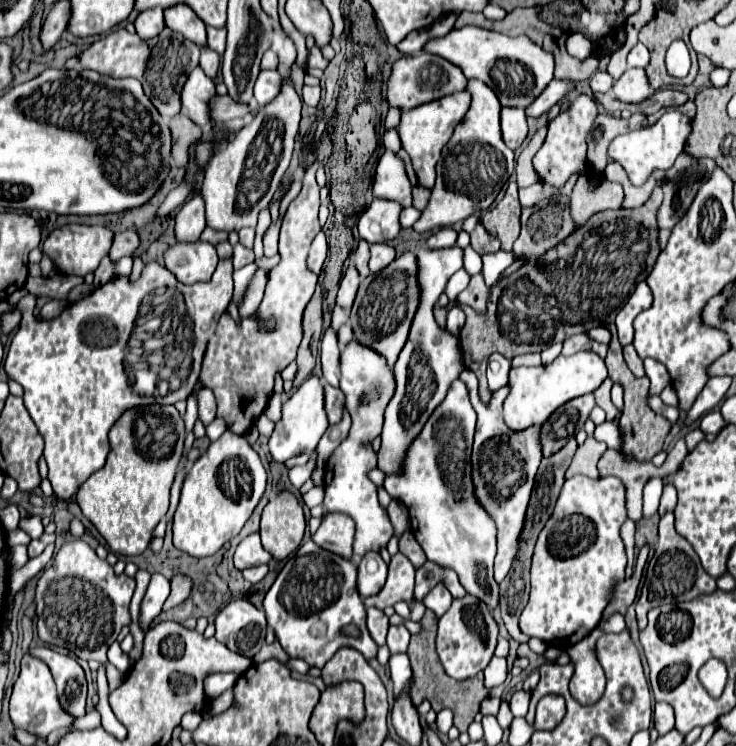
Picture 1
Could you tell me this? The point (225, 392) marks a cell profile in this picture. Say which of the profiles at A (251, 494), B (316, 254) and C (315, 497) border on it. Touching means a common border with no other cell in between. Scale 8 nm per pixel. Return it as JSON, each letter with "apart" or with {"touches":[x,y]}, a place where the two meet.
{"A":{"touches":[235,434]},"B":{"touches":[307,256]},"C":"apart"}

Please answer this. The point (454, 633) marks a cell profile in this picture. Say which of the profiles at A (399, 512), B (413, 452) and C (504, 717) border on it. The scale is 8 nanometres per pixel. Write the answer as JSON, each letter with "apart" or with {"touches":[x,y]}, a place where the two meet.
{"A":"apart","B":{"touches":[480,600]},"C":"apart"}

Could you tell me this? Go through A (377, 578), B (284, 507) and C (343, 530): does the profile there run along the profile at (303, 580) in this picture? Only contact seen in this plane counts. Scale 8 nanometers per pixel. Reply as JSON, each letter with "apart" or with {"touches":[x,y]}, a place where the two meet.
{"A":{"touches":[356,581]},"B":{"touches":[297,548]},"C":{"touches":[330,550]}}

